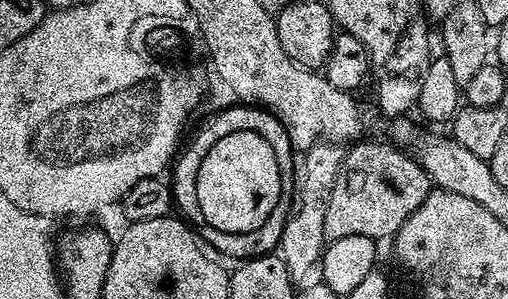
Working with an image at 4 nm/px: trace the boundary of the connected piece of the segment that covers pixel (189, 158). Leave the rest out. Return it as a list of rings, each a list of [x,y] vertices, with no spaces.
[[[255,105],[236,106],[240,107],[228,107],[225,111],[218,112],[213,119],[206,120],[201,125],[200,132],[189,141],[188,148],[186,148],[186,143],[175,160],[176,176],[171,176],[170,179],[174,192],[174,203],[179,214],[193,228],[200,224],[200,207],[196,207],[196,167],[200,167],[200,159],[205,159],[208,155],[208,147],[212,147],[212,143],[216,143],[216,139],[220,139],[220,135],[228,135],[228,131],[236,131],[236,127],[256,127],[256,131],[264,131],[264,135],[268,135],[268,143],[272,143],[272,147],[276,147],[276,155],[280,155],[280,163],[284,163],[284,175],[291,176],[293,174],[294,148],[292,142],[288,140],[288,135],[284,132],[284,127],[276,120],[275,115]]]

